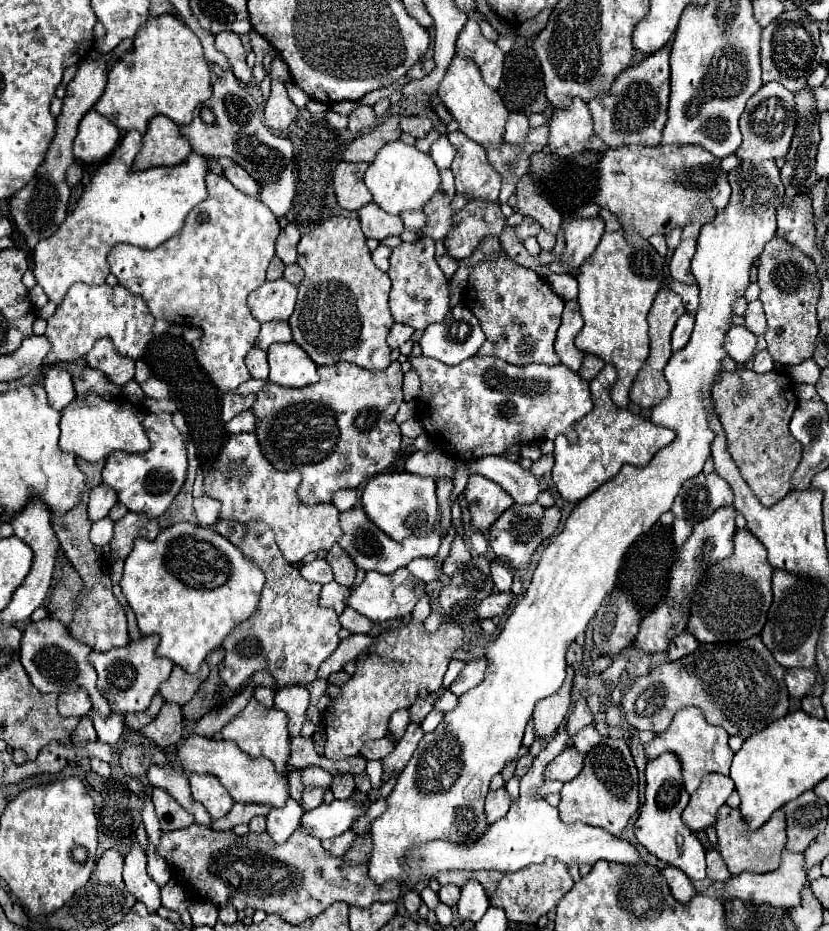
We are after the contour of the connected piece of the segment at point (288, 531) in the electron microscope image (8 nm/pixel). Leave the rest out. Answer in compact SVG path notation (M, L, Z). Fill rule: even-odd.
M255 432L229 436L227 442L223 444L221 452L217 454L215 462L209 468L205 468L205 472L203 472L203 490L205 490L205 496L217 498L221 502L219 516L223 520L235 520L235 522L247 522L247 520L255 520L255 518L263 520L275 532L275 542L277 542L279 550L283 552L283 558L289 560L291 564L301 562L309 552L329 550L337 542L337 538L339 538L339 510L331 502L303 504L297 498L297 486L299 486L299 482L301 482L301 474L299 472L293 472L293 470L281 472L281 470L275 470L271 466L271 462L261 452L261 446L257 442Z

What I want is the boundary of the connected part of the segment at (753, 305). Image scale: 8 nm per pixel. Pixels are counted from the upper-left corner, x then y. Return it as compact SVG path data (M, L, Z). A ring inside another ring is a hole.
M761 300L749 302L747 314L745 314L745 326L747 326L755 336L761 336L761 334L767 330L765 312L763 312L763 306L761 306Z

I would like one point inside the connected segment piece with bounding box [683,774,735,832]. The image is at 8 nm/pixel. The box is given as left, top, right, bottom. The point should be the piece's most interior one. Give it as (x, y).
(701, 811)

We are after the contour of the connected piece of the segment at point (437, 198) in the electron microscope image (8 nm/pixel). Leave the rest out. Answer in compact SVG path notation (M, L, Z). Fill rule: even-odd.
M441 170L441 186L439 192L433 196L433 200L427 202L423 212L427 214L427 224L421 230L405 230L401 232L401 240L417 240L419 236L431 236L435 240L441 240L447 236L447 232L453 226L453 210L451 202L455 196L455 182L453 182L453 172Z

